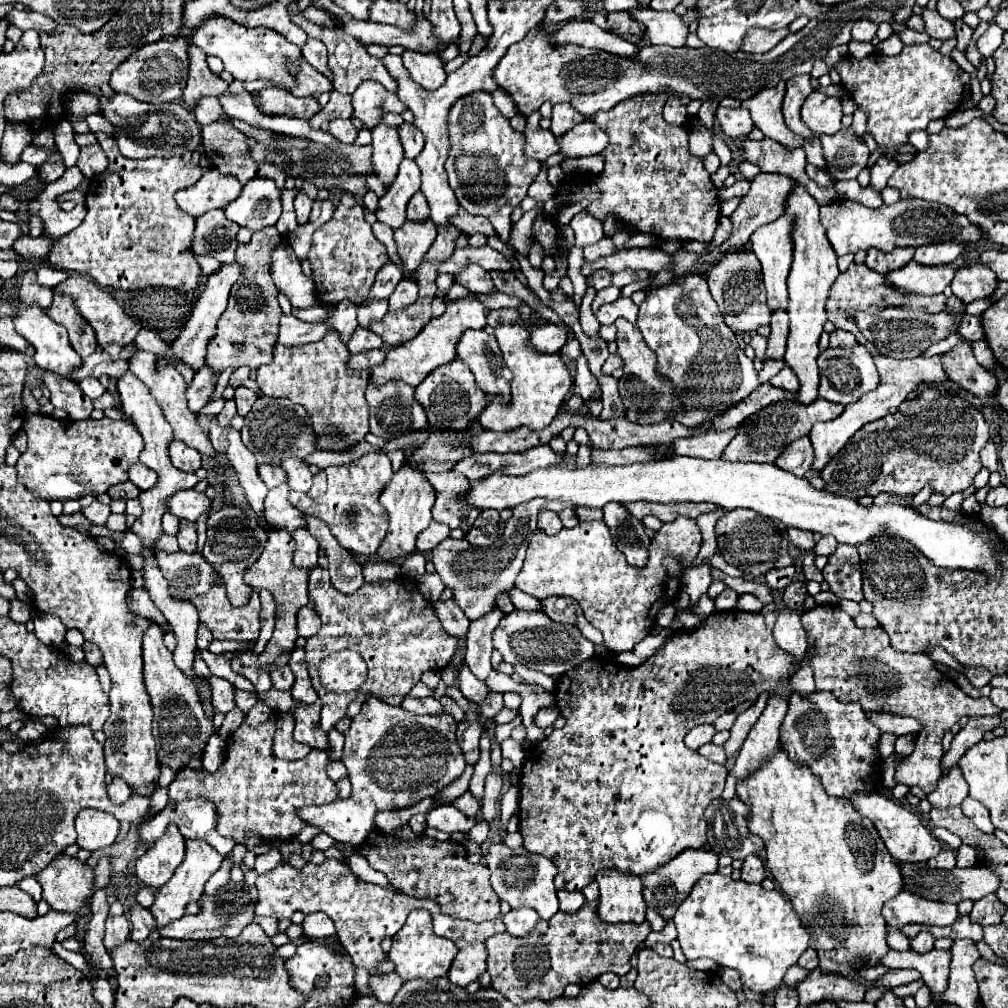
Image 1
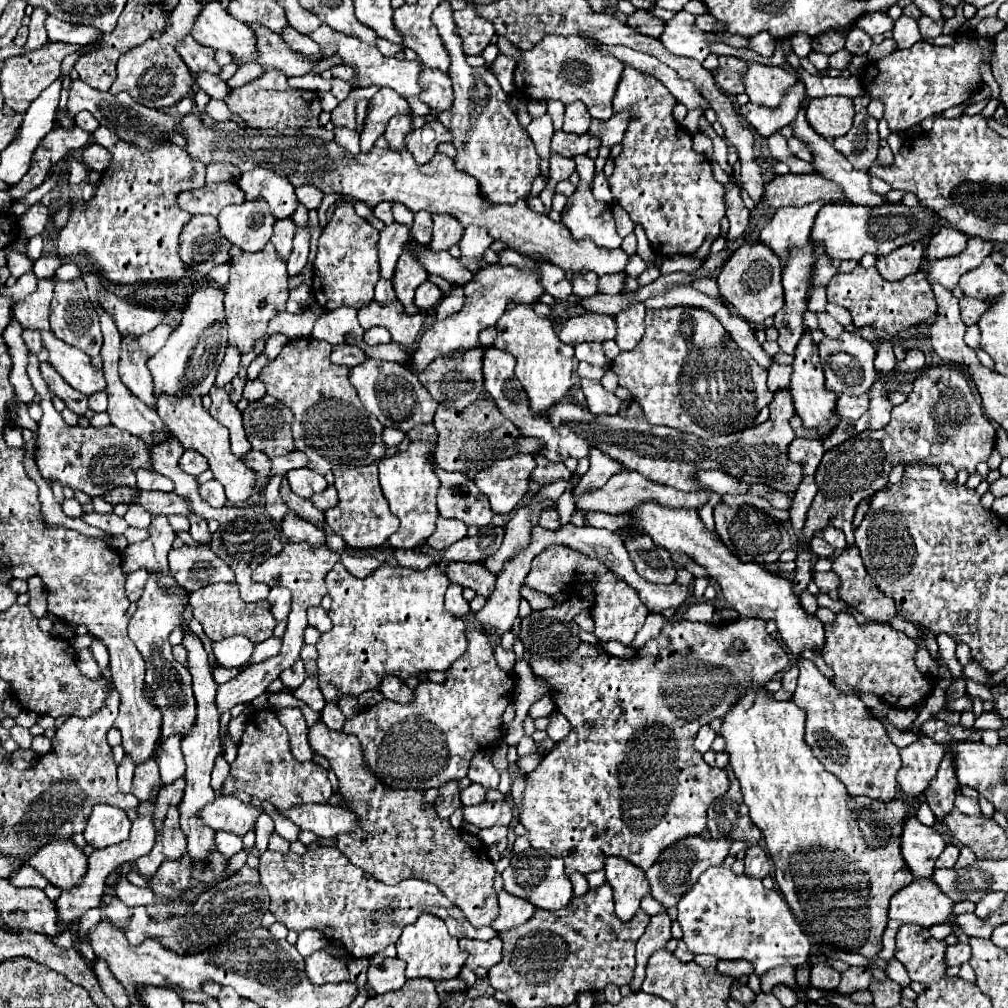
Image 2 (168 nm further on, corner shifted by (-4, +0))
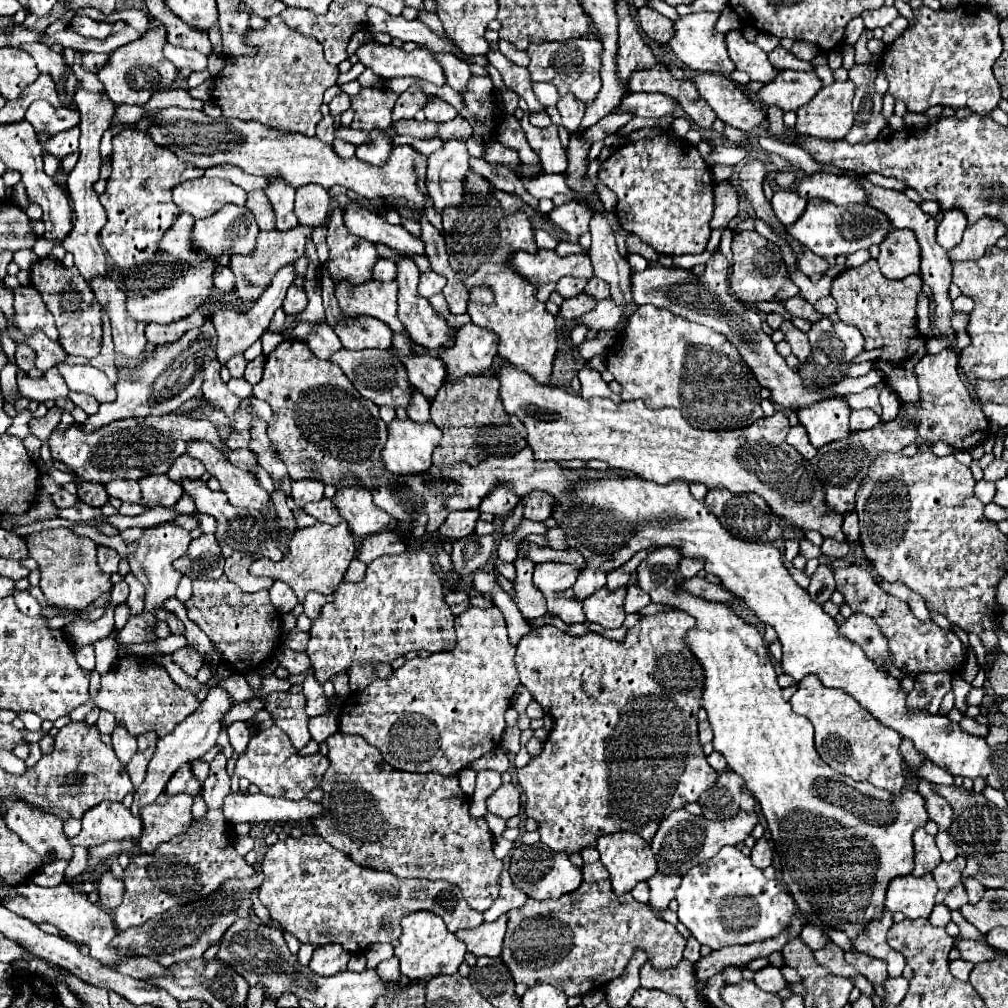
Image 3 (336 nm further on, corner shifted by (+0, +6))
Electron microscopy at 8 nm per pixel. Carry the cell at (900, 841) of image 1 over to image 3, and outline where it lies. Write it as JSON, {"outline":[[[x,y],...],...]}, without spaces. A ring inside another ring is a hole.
{"outline":[[[917,829],[913,835],[915,841],[915,869],[913,875],[921,877],[925,873],[931,873],[933,867],[937,867],[941,861],[937,861],[939,849],[935,845],[935,837],[929,835],[925,829]]]}

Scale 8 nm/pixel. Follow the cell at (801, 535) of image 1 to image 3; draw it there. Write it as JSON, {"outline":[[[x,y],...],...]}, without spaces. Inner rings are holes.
{"outline":[[[825,539],[825,541],[823,541],[823,545],[821,545],[821,549],[823,549],[823,553],[825,553],[827,557],[841,559],[841,557],[847,557],[847,553],[849,553],[849,549],[851,549],[851,545],[849,545],[847,541],[843,541],[843,543],[835,543],[833,539]]]}

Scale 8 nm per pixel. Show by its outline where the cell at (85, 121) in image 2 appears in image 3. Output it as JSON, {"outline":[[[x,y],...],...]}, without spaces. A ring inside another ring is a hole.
{"outline":[[[33,101],[25,113],[25,119],[35,127],[35,131],[55,135],[77,125],[79,113],[67,107],[53,107],[49,101]]]}

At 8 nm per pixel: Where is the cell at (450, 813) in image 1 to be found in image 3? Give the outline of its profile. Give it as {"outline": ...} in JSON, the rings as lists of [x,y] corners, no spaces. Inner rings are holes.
{"outline":[[[507,783],[501,785],[487,801],[487,809],[503,819],[509,819],[513,815],[519,815],[521,811],[521,793],[517,789],[517,785]]]}

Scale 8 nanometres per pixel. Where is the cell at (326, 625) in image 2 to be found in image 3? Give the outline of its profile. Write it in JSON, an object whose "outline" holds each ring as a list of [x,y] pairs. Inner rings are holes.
{"outline":[[[307,593],[305,595],[305,601],[303,601],[303,607],[305,607],[305,615],[313,621],[313,619],[317,619],[317,615],[319,615],[319,611],[321,611],[321,607],[325,605],[327,601],[325,601],[325,595],[321,595],[321,593]]]}

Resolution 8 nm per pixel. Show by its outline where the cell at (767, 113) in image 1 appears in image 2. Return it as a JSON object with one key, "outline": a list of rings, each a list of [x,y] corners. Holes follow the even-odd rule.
{"outline":[[[747,63],[747,73],[743,75],[745,93],[751,103],[775,109],[787,95],[797,79],[781,67],[769,67],[761,63]]]}

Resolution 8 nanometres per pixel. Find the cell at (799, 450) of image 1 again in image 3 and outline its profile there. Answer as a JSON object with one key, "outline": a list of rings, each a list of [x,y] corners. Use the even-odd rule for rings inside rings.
{"outline":[[[795,425],[795,427],[789,429],[787,443],[793,445],[793,447],[795,447],[795,449],[797,449],[797,451],[807,459],[807,461],[813,459],[815,453],[817,453],[817,449],[811,445],[811,441],[809,441],[809,437],[807,437],[805,427],[801,427],[801,425]]]}

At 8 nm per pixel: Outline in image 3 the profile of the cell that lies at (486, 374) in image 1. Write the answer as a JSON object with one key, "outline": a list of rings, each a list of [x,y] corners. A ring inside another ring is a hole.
{"outline":[[[501,365],[497,379],[501,383],[499,397],[509,415],[517,415],[521,423],[527,427],[529,437],[527,443],[533,449],[535,461],[563,461],[563,459],[601,459],[609,463],[613,469],[633,471],[641,479],[667,483],[673,479],[683,481],[701,481],[711,487],[725,487],[731,493],[757,493],[765,499],[771,511],[781,517],[787,525],[793,525],[801,531],[819,531],[823,537],[831,537],[835,541],[845,541],[841,531],[843,515],[827,507],[823,485],[817,479],[809,461],[805,461],[791,445],[785,443],[785,435],[789,431],[789,421],[783,413],[775,413],[773,417],[763,417],[749,427],[735,431],[701,431],[691,427],[681,411],[677,409],[649,409],[643,401],[621,401],[613,403],[611,399],[583,399],[579,395],[569,395],[561,387],[541,385],[523,369],[513,365]]]}

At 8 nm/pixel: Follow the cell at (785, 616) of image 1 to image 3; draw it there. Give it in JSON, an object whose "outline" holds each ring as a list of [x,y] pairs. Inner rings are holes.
{"outline":[[[809,675],[797,685],[797,693],[791,697],[791,707],[797,715],[803,715],[813,723],[815,747],[829,767],[855,781],[869,781],[895,795],[903,791],[905,763],[899,753],[901,735],[893,729],[885,729],[879,721],[873,721],[853,697],[841,693],[841,689],[825,689],[817,677]]]}

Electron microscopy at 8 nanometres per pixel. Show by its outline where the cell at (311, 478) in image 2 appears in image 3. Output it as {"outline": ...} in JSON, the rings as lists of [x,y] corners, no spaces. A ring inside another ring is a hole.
{"outline":[[[293,481],[291,497],[299,509],[303,509],[311,501],[323,499],[323,485],[317,481]]]}

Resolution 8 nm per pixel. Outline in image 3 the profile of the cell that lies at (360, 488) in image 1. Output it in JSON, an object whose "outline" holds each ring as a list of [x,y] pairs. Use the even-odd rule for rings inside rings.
{"outline":[[[359,487],[341,489],[333,497],[333,503],[339,509],[339,515],[349,523],[353,533],[359,537],[381,531],[391,519],[389,513],[385,513],[373,505],[371,493],[359,489]]]}

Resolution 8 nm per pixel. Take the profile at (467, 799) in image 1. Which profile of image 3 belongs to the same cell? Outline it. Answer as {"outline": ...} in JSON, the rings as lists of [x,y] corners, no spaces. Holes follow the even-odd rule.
{"outline":[[[463,769],[459,773],[459,781],[461,781],[461,789],[465,795],[473,795],[473,789],[475,789],[475,777],[477,773],[473,769]]]}

